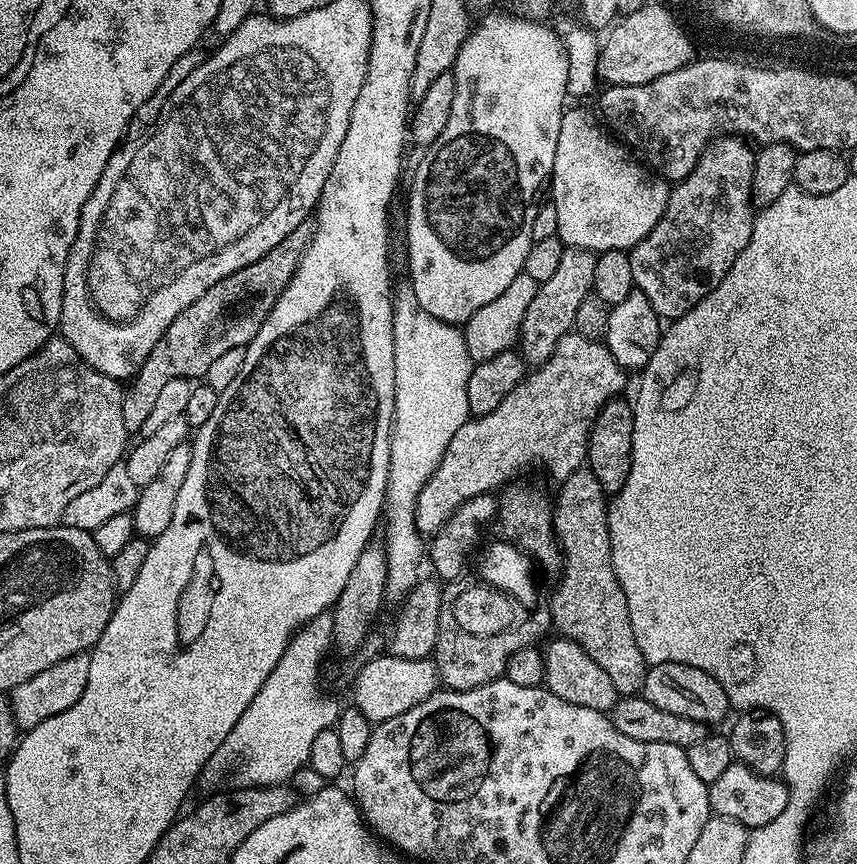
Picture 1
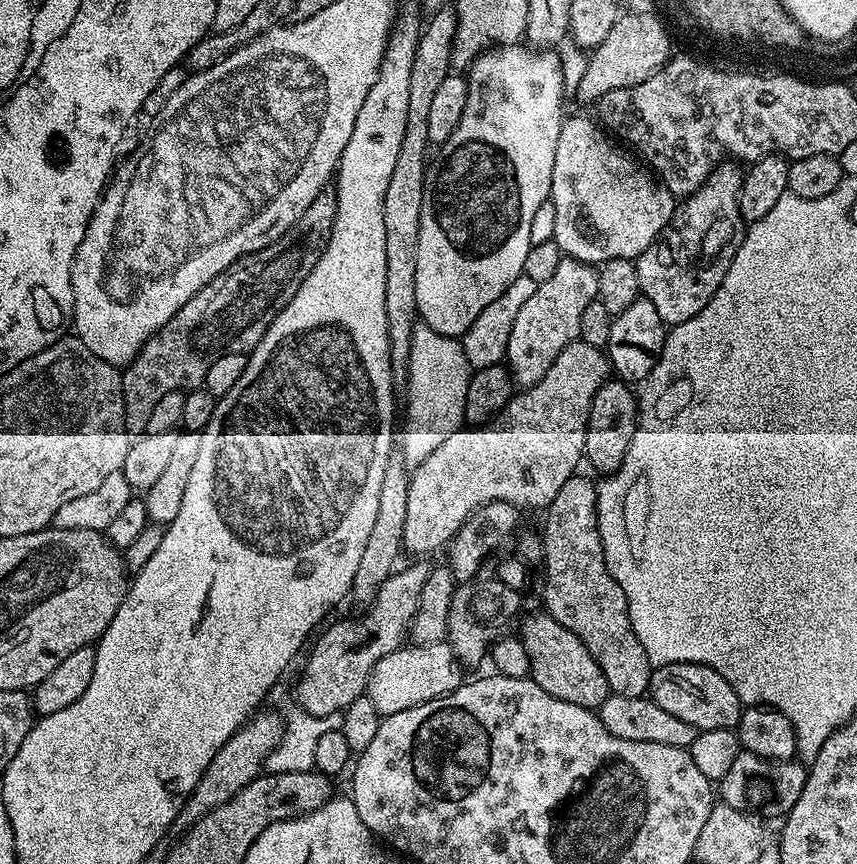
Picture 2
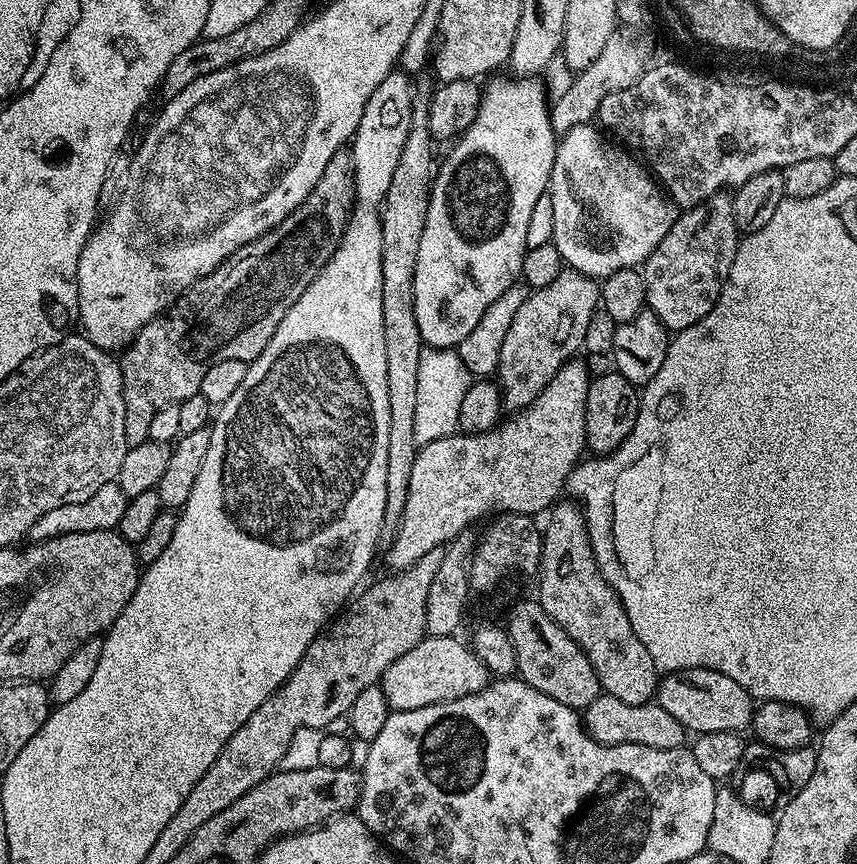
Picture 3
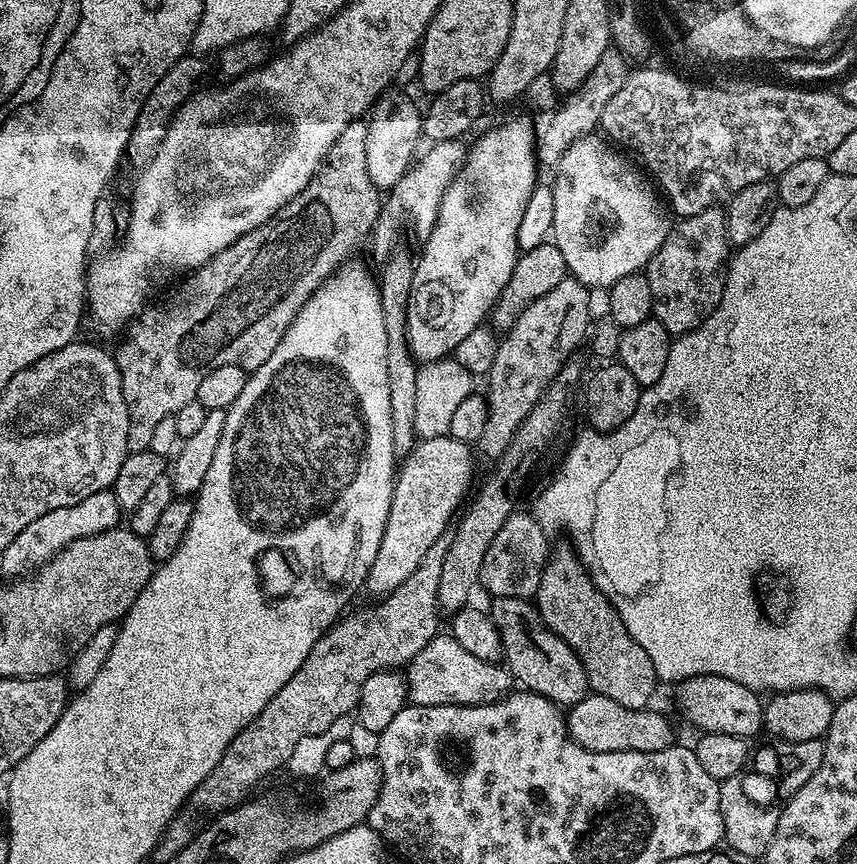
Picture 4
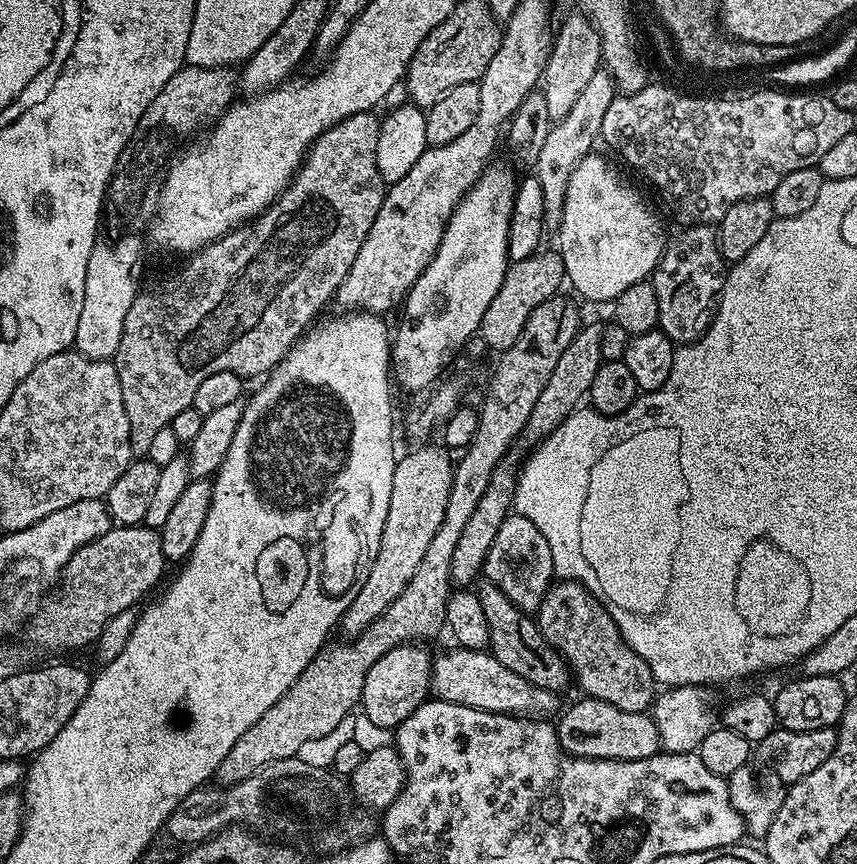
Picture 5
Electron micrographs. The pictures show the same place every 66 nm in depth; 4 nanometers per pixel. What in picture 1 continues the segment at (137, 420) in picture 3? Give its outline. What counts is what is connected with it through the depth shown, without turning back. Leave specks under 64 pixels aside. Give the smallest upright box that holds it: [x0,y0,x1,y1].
[122,222,313,434]

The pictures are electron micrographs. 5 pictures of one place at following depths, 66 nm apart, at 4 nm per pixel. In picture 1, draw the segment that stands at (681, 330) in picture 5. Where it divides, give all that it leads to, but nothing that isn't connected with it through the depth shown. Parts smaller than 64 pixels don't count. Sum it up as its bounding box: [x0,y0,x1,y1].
[628,134,756,321]

